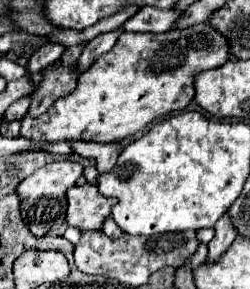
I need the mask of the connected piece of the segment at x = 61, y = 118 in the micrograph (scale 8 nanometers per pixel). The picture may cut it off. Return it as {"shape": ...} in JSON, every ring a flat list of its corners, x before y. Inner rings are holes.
{"shape":[[209,22,189,26,185,30,173,28,165,34,135,34,121,32,115,46,99,58,79,80,77,88,63,98,57,98,51,108,39,116,21,120,21,136,43,140,43,142,61,142,61,140,95,140,95,142,121,142,123,138,141,134,151,122,163,118,171,112,185,110,195,96,195,76,199,72,217,68,229,62,229,40,215,30]]}

